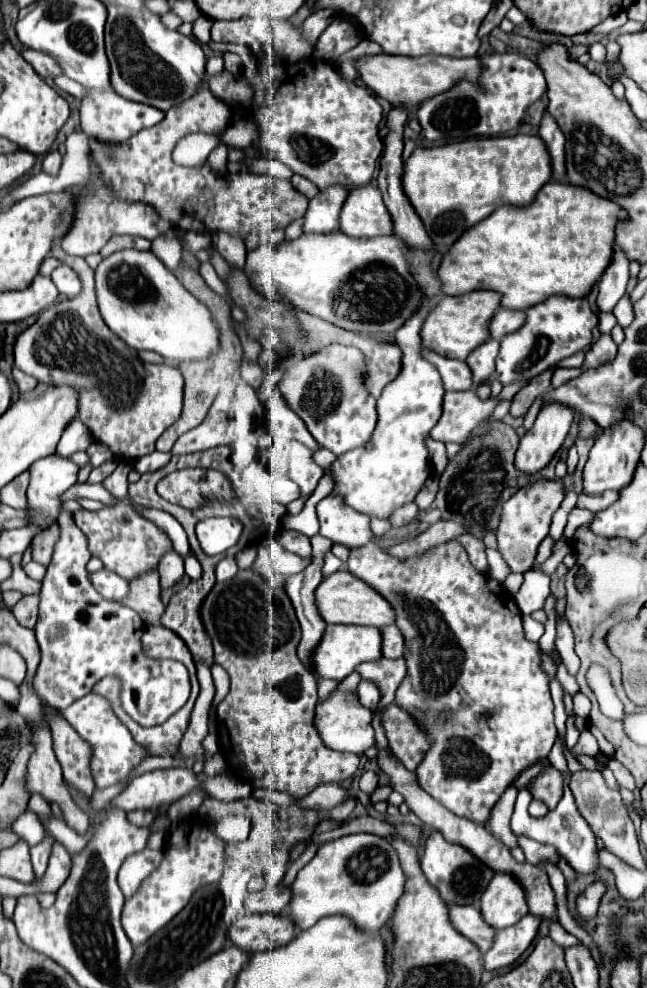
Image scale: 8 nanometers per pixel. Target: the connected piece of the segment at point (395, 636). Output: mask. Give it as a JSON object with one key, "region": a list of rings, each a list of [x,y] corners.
{"region":[[[387,625],[381,629],[381,633],[383,633],[383,657],[389,657],[389,659],[403,657],[405,641],[401,631],[395,625]]]}

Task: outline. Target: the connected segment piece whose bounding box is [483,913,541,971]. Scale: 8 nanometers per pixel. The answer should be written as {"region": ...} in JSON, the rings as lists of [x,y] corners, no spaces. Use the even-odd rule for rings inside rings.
{"region":[[[527,913],[523,921],[519,921],[517,925],[499,929],[491,949],[483,955],[483,969],[493,971],[513,965],[535,939],[539,923],[541,923],[539,917]]]}

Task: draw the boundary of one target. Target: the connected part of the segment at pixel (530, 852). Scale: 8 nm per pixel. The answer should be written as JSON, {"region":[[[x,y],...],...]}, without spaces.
{"region":[[[519,837],[519,847],[523,849],[527,861],[535,867],[539,867],[543,861],[549,861],[553,865],[559,865],[559,861],[561,861],[559,851],[553,845],[543,845],[543,843],[531,841],[527,837]]]}

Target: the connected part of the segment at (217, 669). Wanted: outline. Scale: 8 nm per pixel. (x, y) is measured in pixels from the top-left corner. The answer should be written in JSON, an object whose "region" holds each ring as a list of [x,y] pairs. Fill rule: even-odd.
{"region":[[[213,663],[211,665],[211,673],[213,673],[213,681],[215,681],[215,685],[217,685],[217,695],[215,695],[215,703],[213,703],[213,709],[217,707],[217,703],[225,697],[225,693],[227,693],[227,673],[225,673],[225,669],[221,667],[221,665],[217,665],[217,663]]]}

